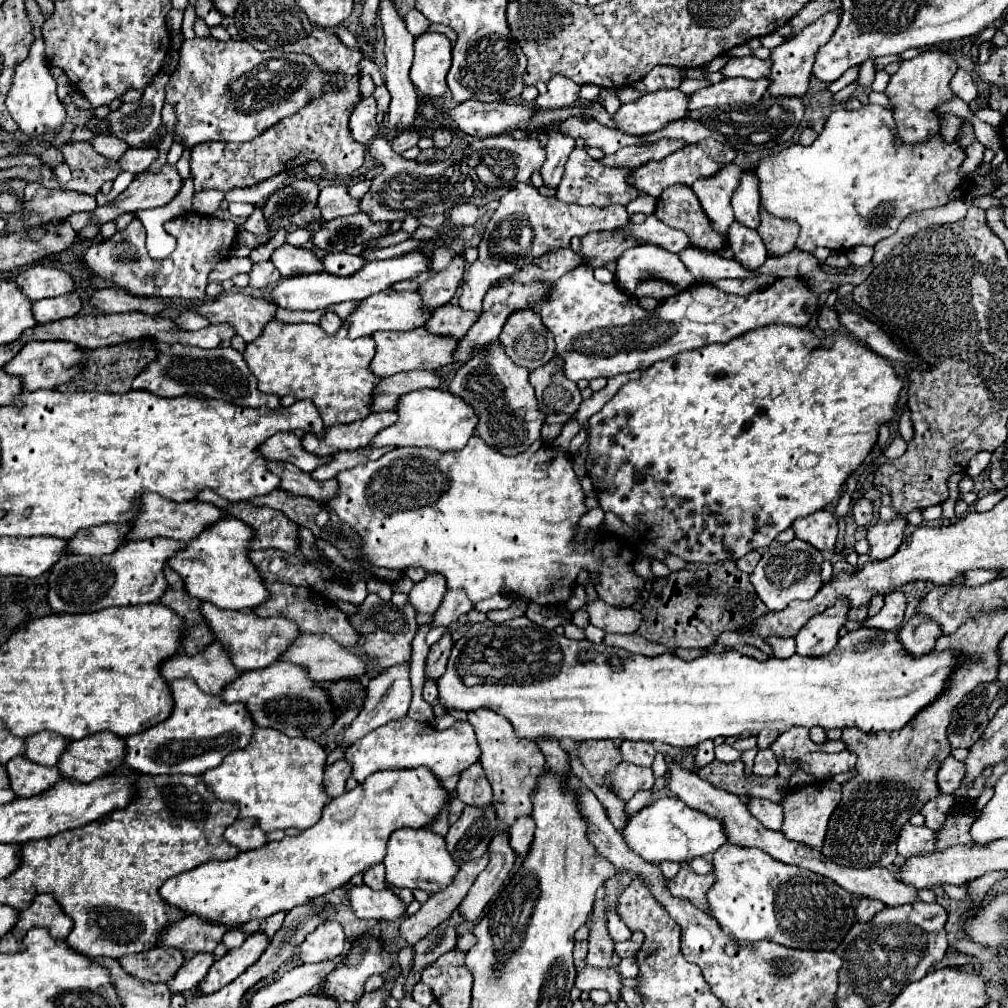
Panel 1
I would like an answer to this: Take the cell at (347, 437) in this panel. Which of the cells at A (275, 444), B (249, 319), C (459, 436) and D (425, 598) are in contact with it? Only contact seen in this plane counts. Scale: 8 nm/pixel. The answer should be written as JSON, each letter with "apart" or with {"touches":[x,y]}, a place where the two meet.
{"A":{"touches":[310,452]},"B":"apart","C":{"touches":[385,426]},"D":"apart"}

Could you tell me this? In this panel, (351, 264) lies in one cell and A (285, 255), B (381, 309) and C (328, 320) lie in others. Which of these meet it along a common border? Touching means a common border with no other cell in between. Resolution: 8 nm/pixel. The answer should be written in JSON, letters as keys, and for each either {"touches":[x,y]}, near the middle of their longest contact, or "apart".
{"A":{"touches":[324,263]},"B":"apart","C":"apart"}

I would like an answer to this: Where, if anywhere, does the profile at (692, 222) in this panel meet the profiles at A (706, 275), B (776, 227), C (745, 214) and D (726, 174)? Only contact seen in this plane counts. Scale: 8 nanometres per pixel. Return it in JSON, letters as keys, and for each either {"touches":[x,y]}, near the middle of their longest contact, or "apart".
{"A":{"touches":[706,250]},"B":"apart","C":"apart","D":{"touches":[706,213]}}

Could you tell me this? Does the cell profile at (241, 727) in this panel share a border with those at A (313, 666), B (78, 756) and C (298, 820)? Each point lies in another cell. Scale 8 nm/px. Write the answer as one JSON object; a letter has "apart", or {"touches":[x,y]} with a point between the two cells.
{"A":"apart","B":{"touches":[123,750]},"C":{"touches":[230,752]}}

